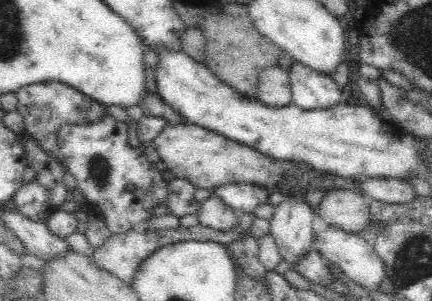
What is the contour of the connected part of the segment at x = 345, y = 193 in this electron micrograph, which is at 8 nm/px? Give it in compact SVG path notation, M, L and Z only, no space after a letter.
M356 190L328 191L316 214L330 227L356 234L370 228L368 199Z

